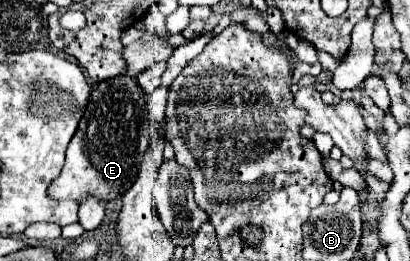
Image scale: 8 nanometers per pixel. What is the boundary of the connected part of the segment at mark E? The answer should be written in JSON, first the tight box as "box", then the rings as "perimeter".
{"box":[48,74,150,202],"perimeter":[[[122,74],[94,84],[90,102],[68,146],[62,174],[48,188],[50,196],[80,202],[82,198],[94,194],[102,202],[108,202],[124,194],[138,176],[142,154],[150,144],[150,138],[148,98],[136,78]]]}

